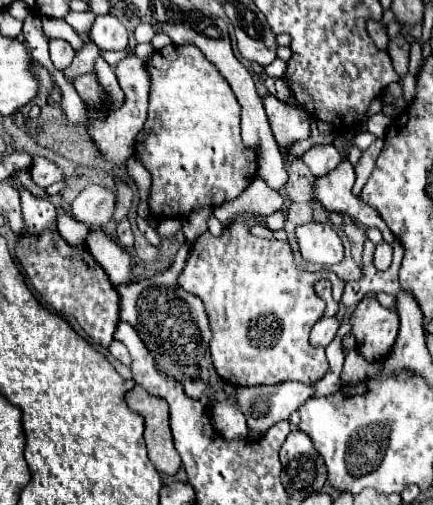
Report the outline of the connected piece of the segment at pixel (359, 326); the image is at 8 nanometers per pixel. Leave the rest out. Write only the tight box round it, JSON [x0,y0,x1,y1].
[353,297,399,359]

